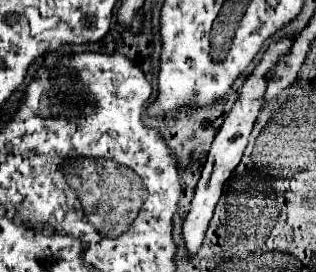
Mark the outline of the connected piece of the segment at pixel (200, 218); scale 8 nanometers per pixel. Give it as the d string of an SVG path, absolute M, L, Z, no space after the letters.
M285 36L277 42L271 42L269 48L265 50L261 62L253 68L253 72L247 76L243 88L241 88L241 94L239 98L235 100L233 108L229 110L229 116L225 118L223 126L219 128L215 140L213 140L213 146L209 150L209 156L207 156L207 162L203 166L203 172L201 172L201 178L199 178L199 184L195 188L195 198L191 202L191 210L185 218L185 224L183 224L183 238L185 238L185 244L187 244L187 250L189 250L189 256L195 256L203 238L205 238L205 230L209 226L209 220L213 216L213 210L215 210L215 204L217 200L221 198L223 194L223 186L227 184L227 180L231 178L233 170L237 168L237 164L241 162L241 156L245 152L245 146L247 146L247 138L253 130L253 124L257 120L257 116L261 114L261 108L265 106L265 82L269 80L269 76L275 72L275 62L277 58L281 56L287 56L291 52L291 46L295 42L295 36Z

